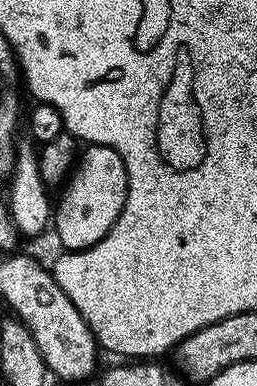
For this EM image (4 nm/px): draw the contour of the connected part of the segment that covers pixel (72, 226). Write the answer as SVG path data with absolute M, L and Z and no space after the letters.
M100 144L84 147L61 195L63 197L60 200L58 197L57 207L53 212L53 232L55 228L60 242L64 244L62 247L67 250L78 250L91 248L97 242L101 242L101 238L105 238L109 234L109 230L115 225L125 206L127 171L125 170L125 162L121 162L121 154L117 154L117 150L113 150L109 146L101 146Z

